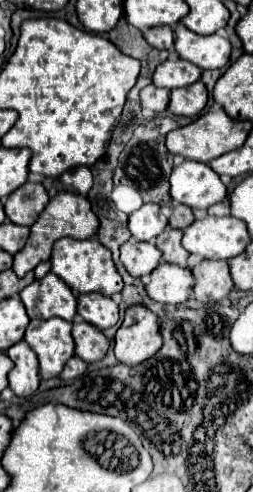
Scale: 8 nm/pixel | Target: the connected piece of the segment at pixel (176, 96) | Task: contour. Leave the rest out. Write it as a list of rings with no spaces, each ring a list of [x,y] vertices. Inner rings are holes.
[[[198,80],[192,86],[172,90],[168,110],[176,116],[196,116],[204,110],[206,102],[208,102],[208,90],[204,82]]]

